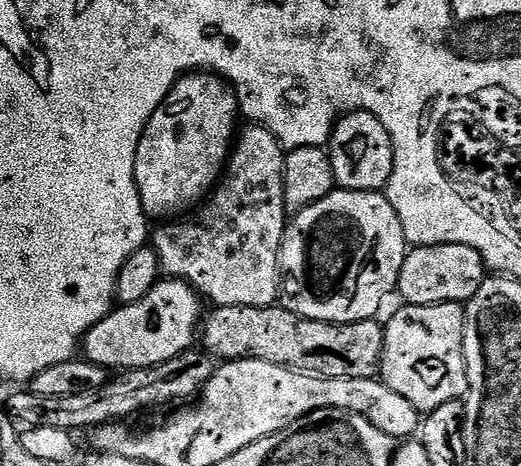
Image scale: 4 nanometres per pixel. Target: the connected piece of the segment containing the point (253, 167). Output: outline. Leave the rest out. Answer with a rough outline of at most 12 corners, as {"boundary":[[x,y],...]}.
{"boundary":[[243,125],[216,189],[159,225],[162,274],[275,305],[286,154]]}

